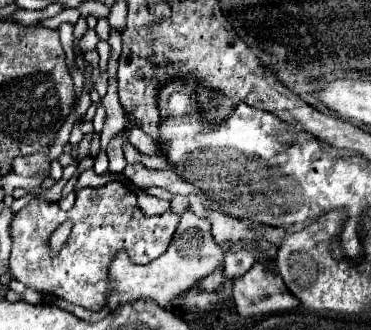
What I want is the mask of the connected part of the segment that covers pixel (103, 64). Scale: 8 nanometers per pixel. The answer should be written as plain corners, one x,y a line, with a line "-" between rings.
106,40
98,42
98,54
100,54
100,74
104,74
108,70
108,58
110,58
110,44

